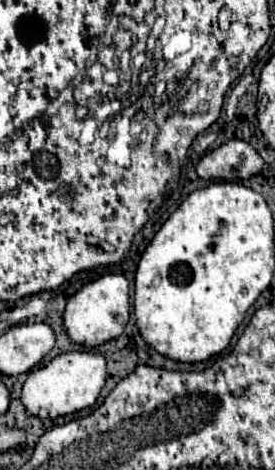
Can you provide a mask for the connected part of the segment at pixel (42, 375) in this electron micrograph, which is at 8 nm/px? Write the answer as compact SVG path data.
M67 352L53 358L47 366L31 370L25 384L21 402L27 414L37 418L57 418L71 412L79 412L83 408L91 408L105 384L107 378L107 362L101 354L89 352Z

